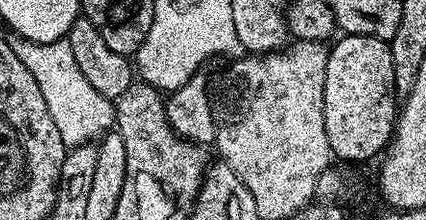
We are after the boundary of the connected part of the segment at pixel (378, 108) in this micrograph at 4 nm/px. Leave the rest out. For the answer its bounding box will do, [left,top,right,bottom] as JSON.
[323,35,399,162]

